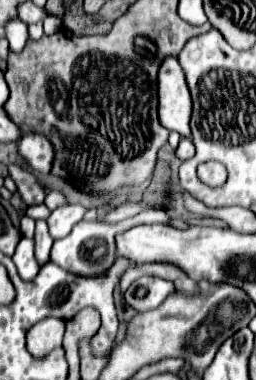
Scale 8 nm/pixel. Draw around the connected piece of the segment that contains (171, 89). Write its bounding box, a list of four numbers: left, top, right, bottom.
[158,56,192,136]

